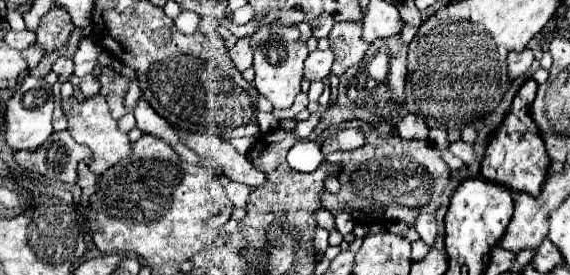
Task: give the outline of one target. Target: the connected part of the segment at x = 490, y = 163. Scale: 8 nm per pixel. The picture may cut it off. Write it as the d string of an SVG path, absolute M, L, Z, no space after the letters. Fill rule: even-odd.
M530 78L526 80L520 90L516 92L504 122L492 132L488 134L488 146L482 158L482 168L480 174L496 184L502 184L510 190L518 190L518 192L530 192L532 196L538 196L542 190L542 184L546 180L546 172L550 166L550 158L546 154L544 142L540 138L540 132L530 116L530 106L534 100L538 84Z

